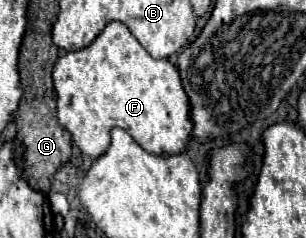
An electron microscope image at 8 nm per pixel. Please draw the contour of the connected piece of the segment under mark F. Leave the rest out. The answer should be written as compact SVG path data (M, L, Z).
M109 22L91 46L61 54L53 68L53 82L57 92L57 118L61 126L71 134L81 152L93 160L109 150L109 132L113 128L123 128L139 146L157 156L181 154L189 146L193 130L191 108L177 68L169 60L151 58L149 52L131 36L127 26L121 22Z

